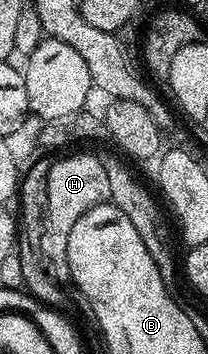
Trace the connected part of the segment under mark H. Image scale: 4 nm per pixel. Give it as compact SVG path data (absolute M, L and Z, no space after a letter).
M78 150L75 156L66 156L70 154L62 154L62 156L53 161L51 169L48 170L47 178L47 204L46 204L46 223L43 226L42 236L42 252L46 259L46 269L50 272L50 276L57 284L63 286L71 283L70 267L68 266L68 238L72 235L72 226L76 226L77 220L88 210L92 210L92 206L100 206L107 203L110 198L110 187L108 186L108 170L104 170L101 159L96 155L89 156L88 153L82 152L86 150Z

